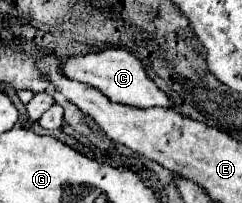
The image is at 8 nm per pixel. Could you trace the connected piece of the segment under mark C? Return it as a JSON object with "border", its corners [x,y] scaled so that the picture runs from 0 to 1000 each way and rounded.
{"border":[[[430,241],[405,261],[364,271],[306,271],[256,291],[248,360],[281,389],[339,399],[355,419],[380,419],[413,438],[430,468],[488,507],[554,517],[554,527],[702,527],[702,488],[636,419],[636,399],[612,389],[587,310],[512,241]]]}

